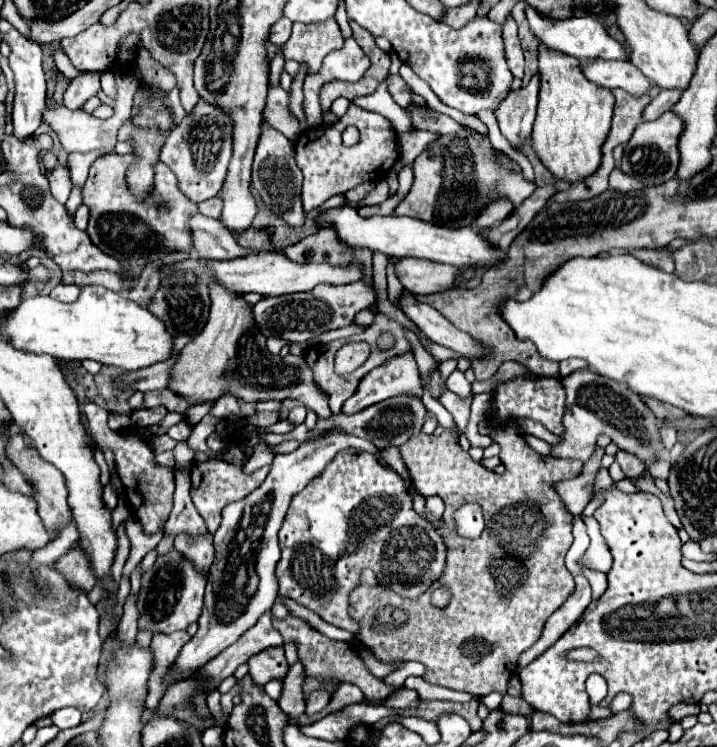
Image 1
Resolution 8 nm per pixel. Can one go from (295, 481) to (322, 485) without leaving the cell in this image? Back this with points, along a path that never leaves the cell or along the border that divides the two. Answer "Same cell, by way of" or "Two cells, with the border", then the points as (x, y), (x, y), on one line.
Two cells, with the border (278, 533), (283, 527), (285, 516), (294, 495), (300, 493), (310, 481), (321, 475), (340, 451), (349, 448), (365, 451)

